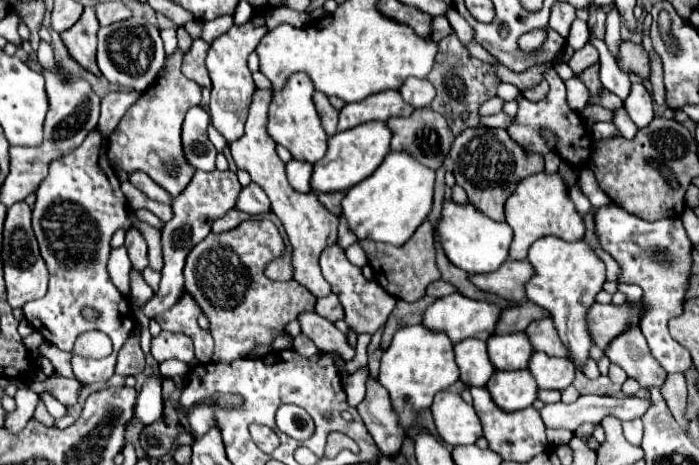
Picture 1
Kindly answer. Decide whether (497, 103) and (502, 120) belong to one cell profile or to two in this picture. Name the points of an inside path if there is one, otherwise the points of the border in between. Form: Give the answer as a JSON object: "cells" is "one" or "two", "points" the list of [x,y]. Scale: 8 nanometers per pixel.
{"cells":"two","points":[[480,117],[492,116],[503,111]]}

